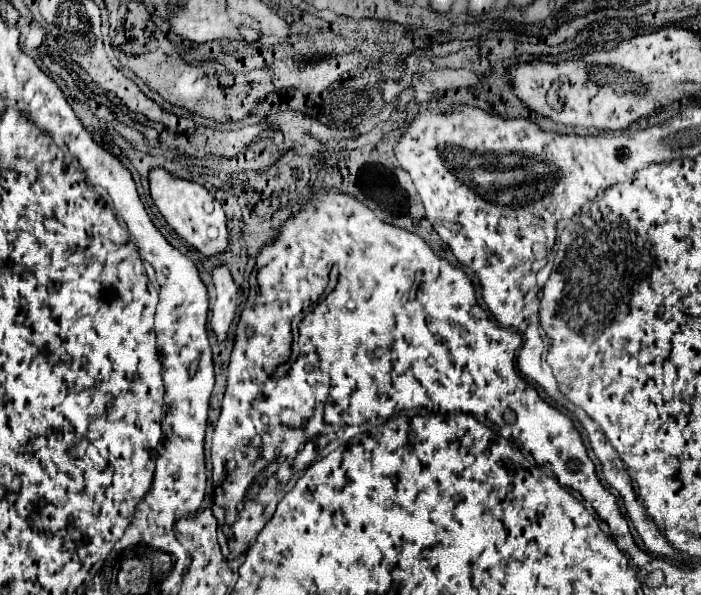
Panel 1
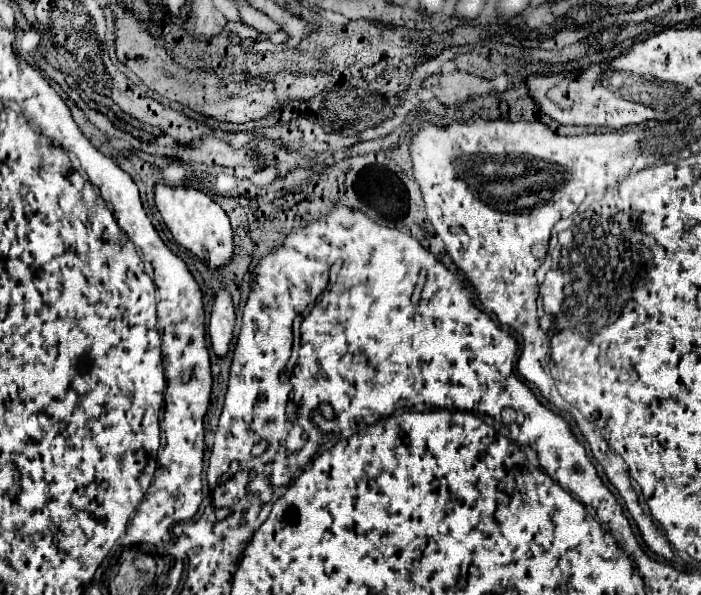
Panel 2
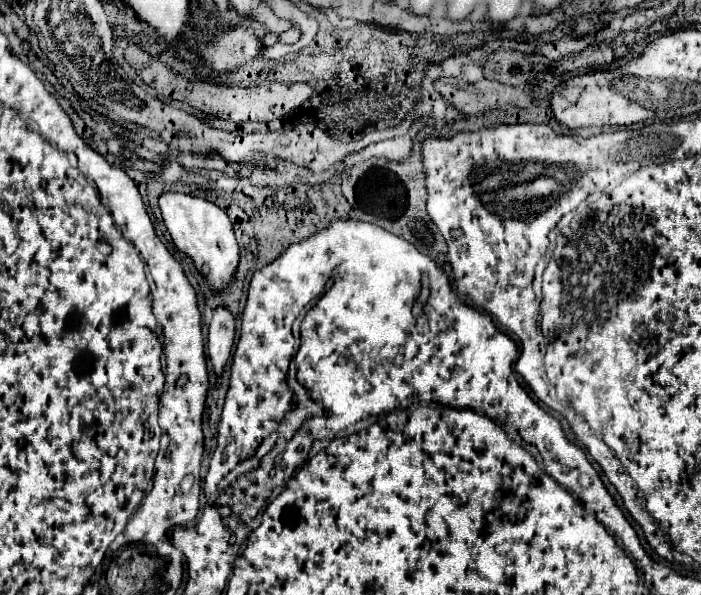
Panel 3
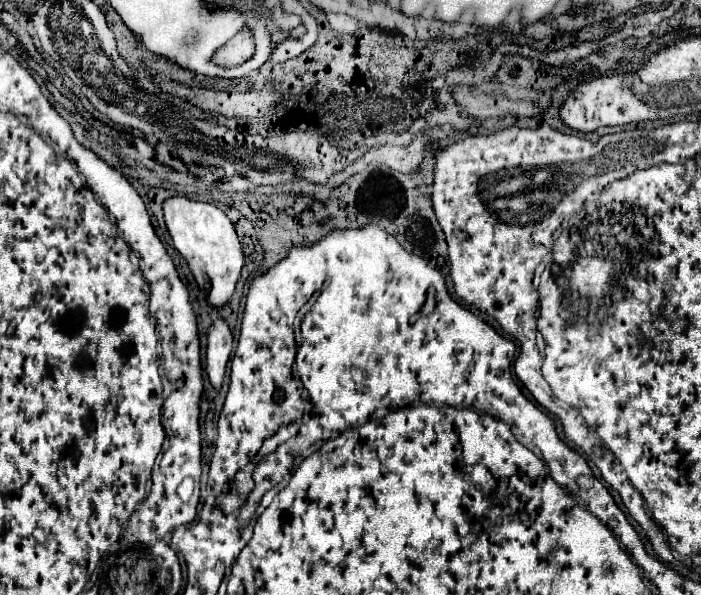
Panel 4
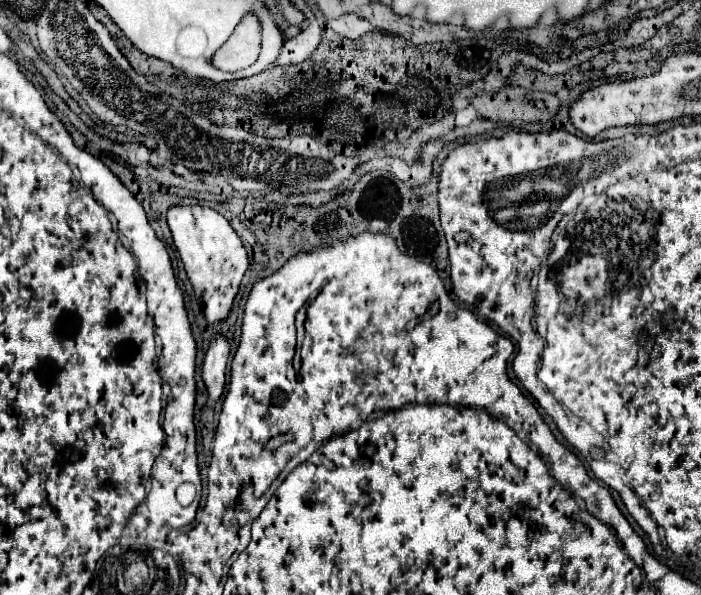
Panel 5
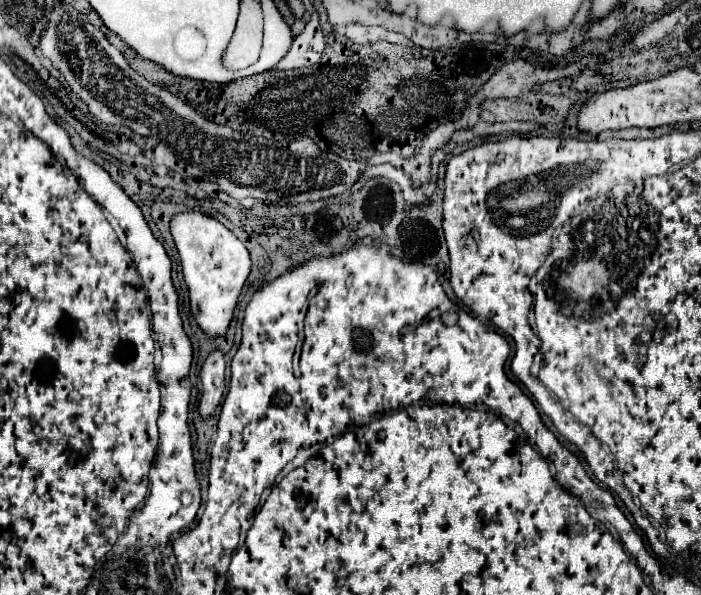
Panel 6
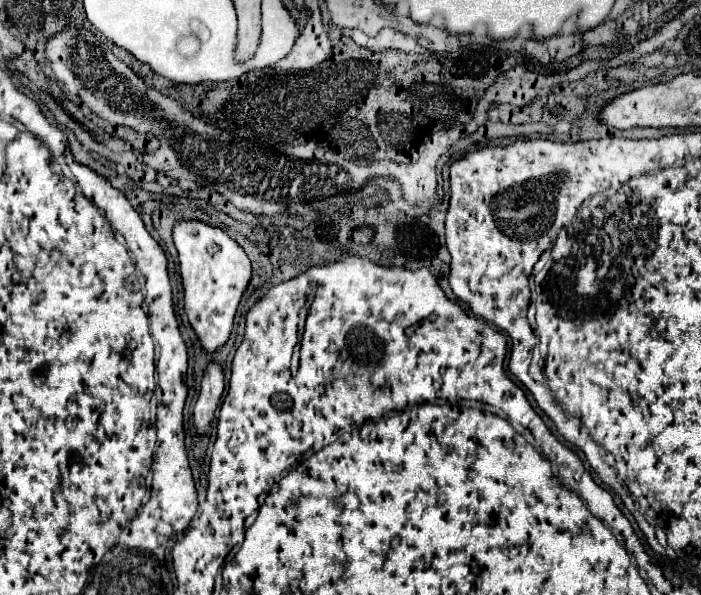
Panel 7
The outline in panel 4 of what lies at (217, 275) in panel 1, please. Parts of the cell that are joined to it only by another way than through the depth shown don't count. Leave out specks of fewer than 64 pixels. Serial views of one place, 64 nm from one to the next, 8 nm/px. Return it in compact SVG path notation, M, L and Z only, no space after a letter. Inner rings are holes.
M216 322L208 332L206 346L206 374L212 388L218 392L226 374L226 364L232 352L232 332L226 322Z

